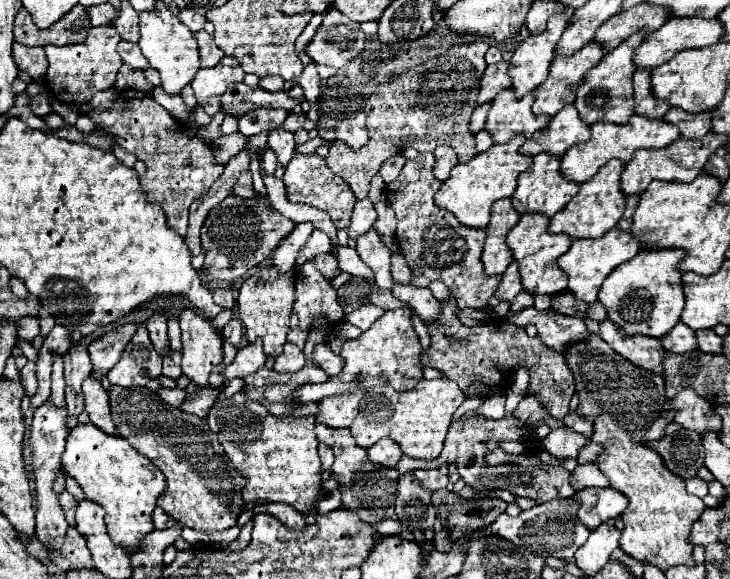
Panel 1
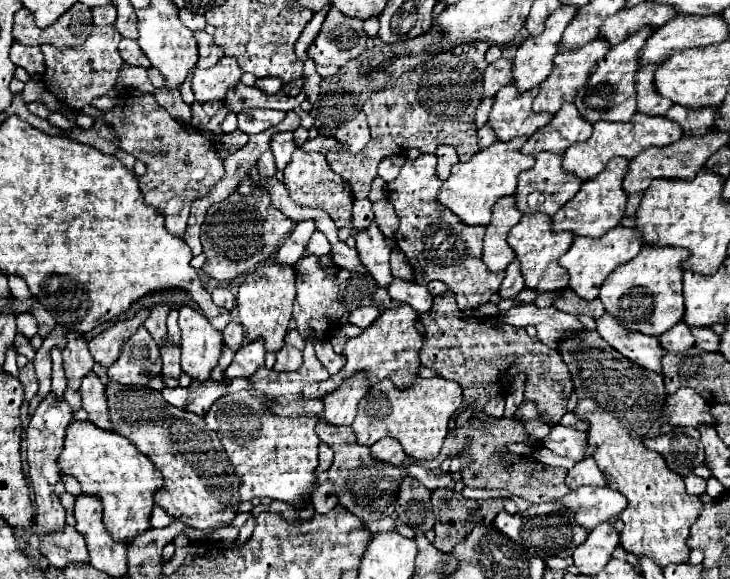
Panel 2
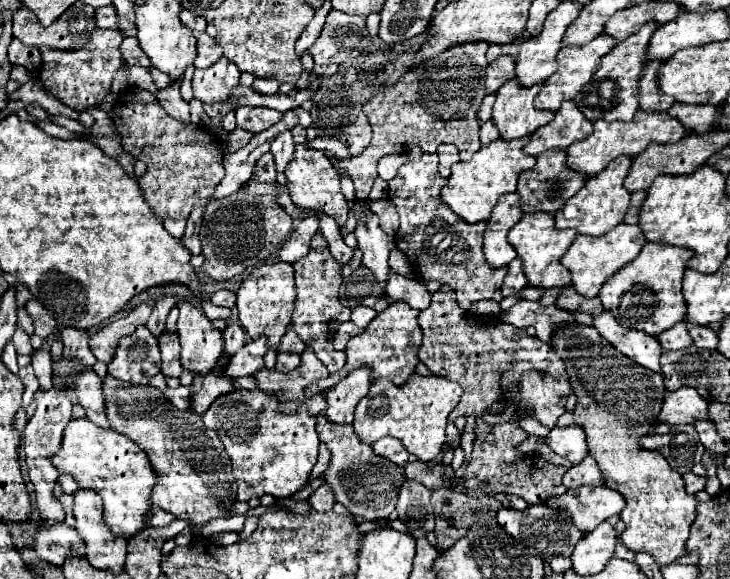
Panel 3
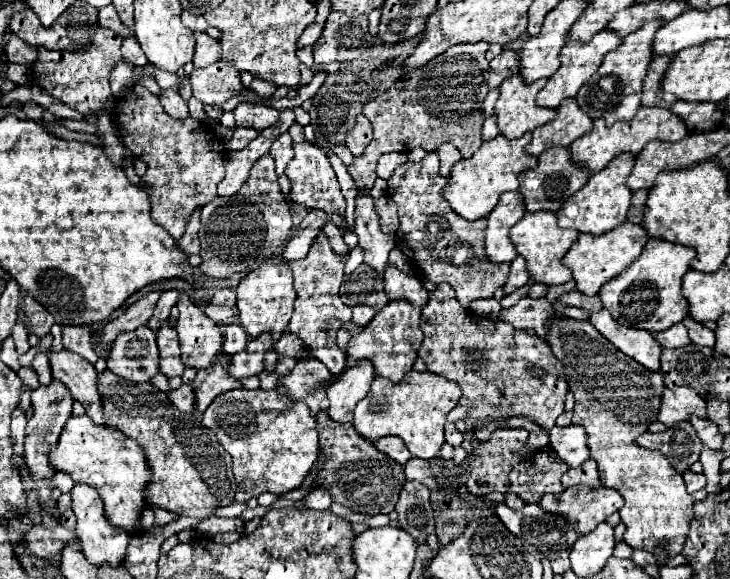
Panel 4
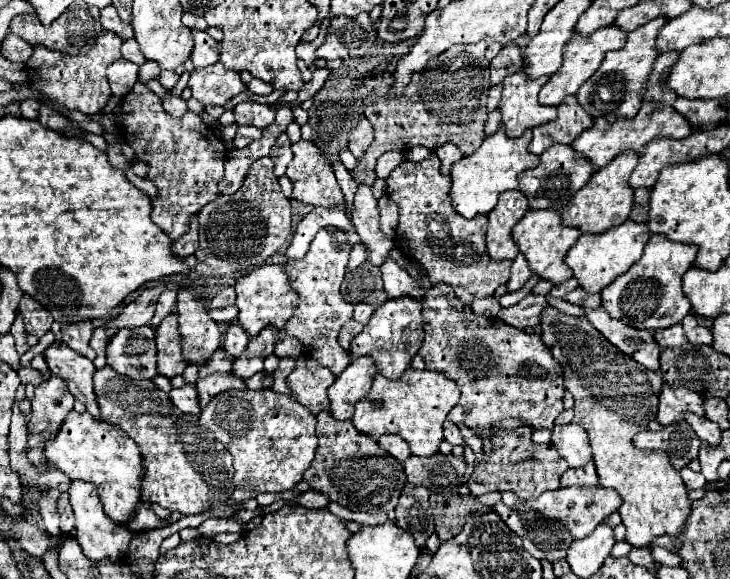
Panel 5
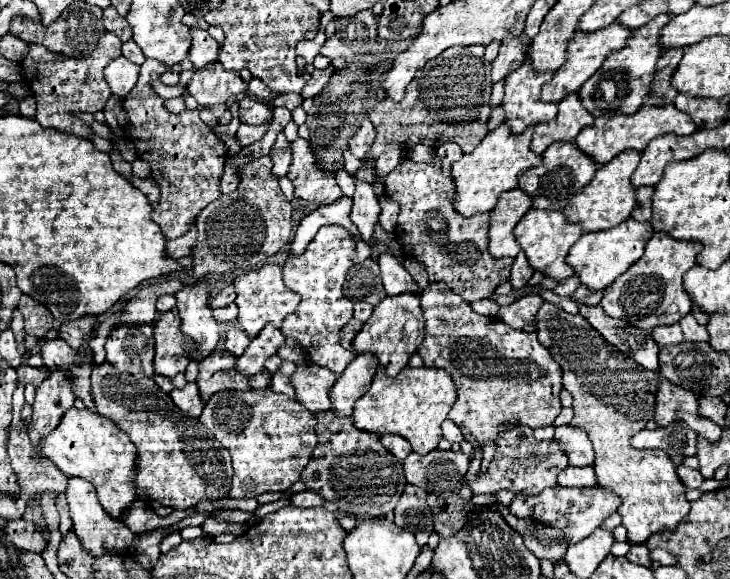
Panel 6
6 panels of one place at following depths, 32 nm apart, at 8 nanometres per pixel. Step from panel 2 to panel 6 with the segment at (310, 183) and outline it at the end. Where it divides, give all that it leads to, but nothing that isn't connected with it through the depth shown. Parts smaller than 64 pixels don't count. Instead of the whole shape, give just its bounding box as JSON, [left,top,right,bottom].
[286,138,344,206]

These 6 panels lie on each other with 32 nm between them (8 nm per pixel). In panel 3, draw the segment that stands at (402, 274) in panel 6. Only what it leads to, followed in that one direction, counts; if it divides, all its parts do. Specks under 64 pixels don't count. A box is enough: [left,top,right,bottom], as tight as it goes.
[386,272,430,310]

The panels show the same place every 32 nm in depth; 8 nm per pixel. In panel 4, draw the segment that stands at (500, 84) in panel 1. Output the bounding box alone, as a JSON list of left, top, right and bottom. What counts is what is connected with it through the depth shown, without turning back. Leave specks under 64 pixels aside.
[488,50,518,88]

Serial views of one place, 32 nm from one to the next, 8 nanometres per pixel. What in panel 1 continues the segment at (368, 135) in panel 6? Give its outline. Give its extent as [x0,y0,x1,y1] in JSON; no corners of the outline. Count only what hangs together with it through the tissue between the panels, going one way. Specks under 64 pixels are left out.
[336,112,368,150]

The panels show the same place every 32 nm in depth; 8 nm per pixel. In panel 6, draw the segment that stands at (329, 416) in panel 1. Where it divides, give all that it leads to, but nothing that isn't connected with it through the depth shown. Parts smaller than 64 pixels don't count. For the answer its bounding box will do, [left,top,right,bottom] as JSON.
[328,354,376,418]

